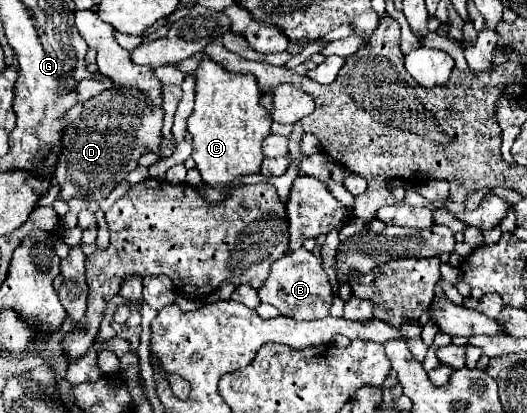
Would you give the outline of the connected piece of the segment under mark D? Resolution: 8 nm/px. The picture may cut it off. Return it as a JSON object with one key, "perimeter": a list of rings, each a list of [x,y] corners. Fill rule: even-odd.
{"perimeter":[[[108,88],[84,102],[82,114],[62,134],[62,154],[58,156],[54,178],[60,182],[60,198],[104,200],[126,176],[138,168],[138,158],[162,146],[164,108],[150,110],[138,94]]]}

